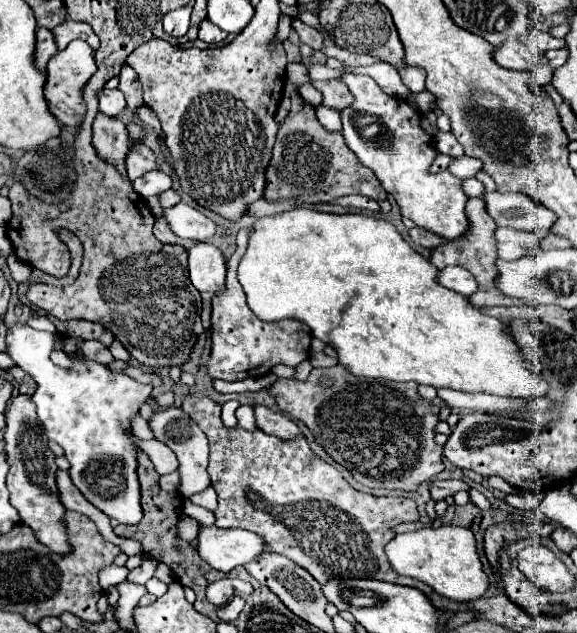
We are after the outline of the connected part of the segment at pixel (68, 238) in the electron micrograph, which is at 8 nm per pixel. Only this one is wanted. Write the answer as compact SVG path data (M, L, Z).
M60 231L60 237L62 237L62 241L70 247L72 260L68 275L66 275L66 277L62 277L58 283L66 283L66 285L70 285L74 283L74 281L76 281L76 277L78 277L78 271L80 271L84 250L82 245L80 245L80 241L78 241L72 233L68 233L68 231Z

